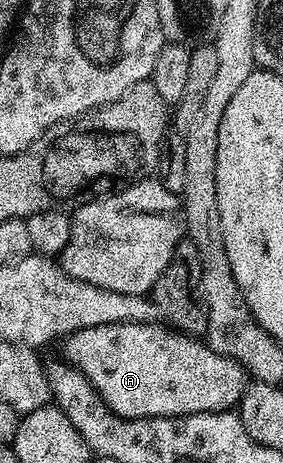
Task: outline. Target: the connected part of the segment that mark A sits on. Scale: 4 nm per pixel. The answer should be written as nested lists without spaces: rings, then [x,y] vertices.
[[[110,323],[109,325],[99,325],[89,329],[79,329],[77,333],[69,333],[63,338],[64,345],[63,360],[69,365],[73,365],[79,373],[83,373],[88,378],[88,382],[95,387],[98,395],[108,404],[108,409],[114,411],[120,417],[181,417],[182,415],[194,415],[195,413],[222,413],[232,411],[240,404],[240,396],[244,394],[246,388],[246,374],[241,365],[234,359],[226,355],[218,355],[203,340],[197,339],[189,334],[179,332],[167,324],[153,323]]]

